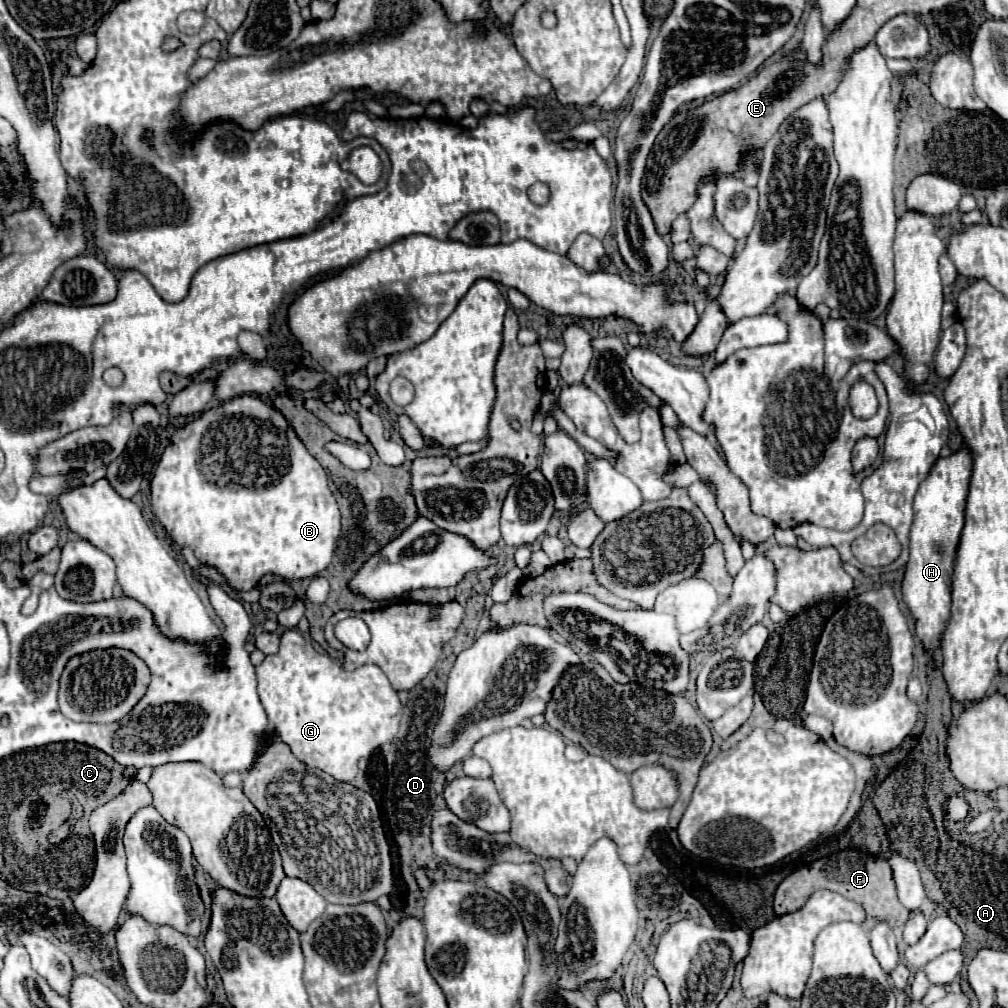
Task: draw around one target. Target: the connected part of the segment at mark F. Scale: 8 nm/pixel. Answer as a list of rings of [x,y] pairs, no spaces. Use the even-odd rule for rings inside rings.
[[[858,850],[836,852],[828,858],[820,858],[820,860],[812,862],[810,866],[804,866],[800,870],[792,872],[788,878],[782,880],[782,884],[778,886],[778,890],[774,894],[774,912],[778,916],[796,912],[798,908],[802,908],[802,904],[806,904],[806,900],[816,890],[822,890],[822,888],[838,892],[838,894],[846,896],[848,900],[864,904],[868,916],[872,916],[874,920],[884,920],[884,922],[888,922],[888,926],[904,926],[910,916],[910,912],[898,902],[890,864],[884,860],[880,862],[876,858],[860,854]]]

